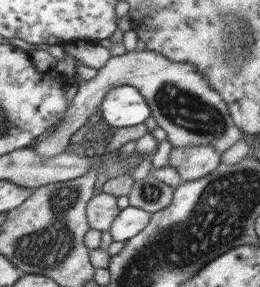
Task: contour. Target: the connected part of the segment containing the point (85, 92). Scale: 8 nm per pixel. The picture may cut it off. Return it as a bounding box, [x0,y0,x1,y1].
[34,49,244,156]

